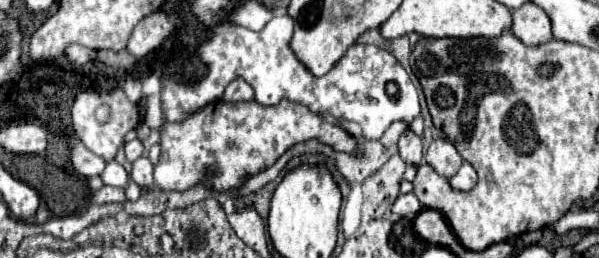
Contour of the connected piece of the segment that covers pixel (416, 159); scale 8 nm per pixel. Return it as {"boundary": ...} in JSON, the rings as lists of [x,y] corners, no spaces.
{"boundary":[[[406,129],[398,141],[398,153],[408,165],[422,163],[422,137],[418,137],[412,129]]]}

